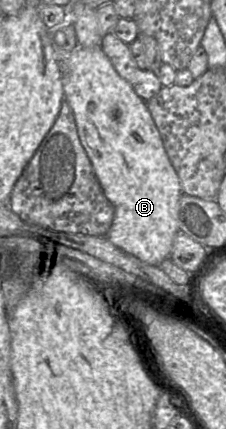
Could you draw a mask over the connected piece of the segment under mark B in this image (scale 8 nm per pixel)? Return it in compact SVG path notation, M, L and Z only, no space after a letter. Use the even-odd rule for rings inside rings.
M77 46L60 64L64 97L73 112L81 144L104 195L114 207L113 221L106 236L125 252L145 263L159 266L170 257L173 240L180 230L179 200L182 187L147 108L147 102L117 73L101 46Z

